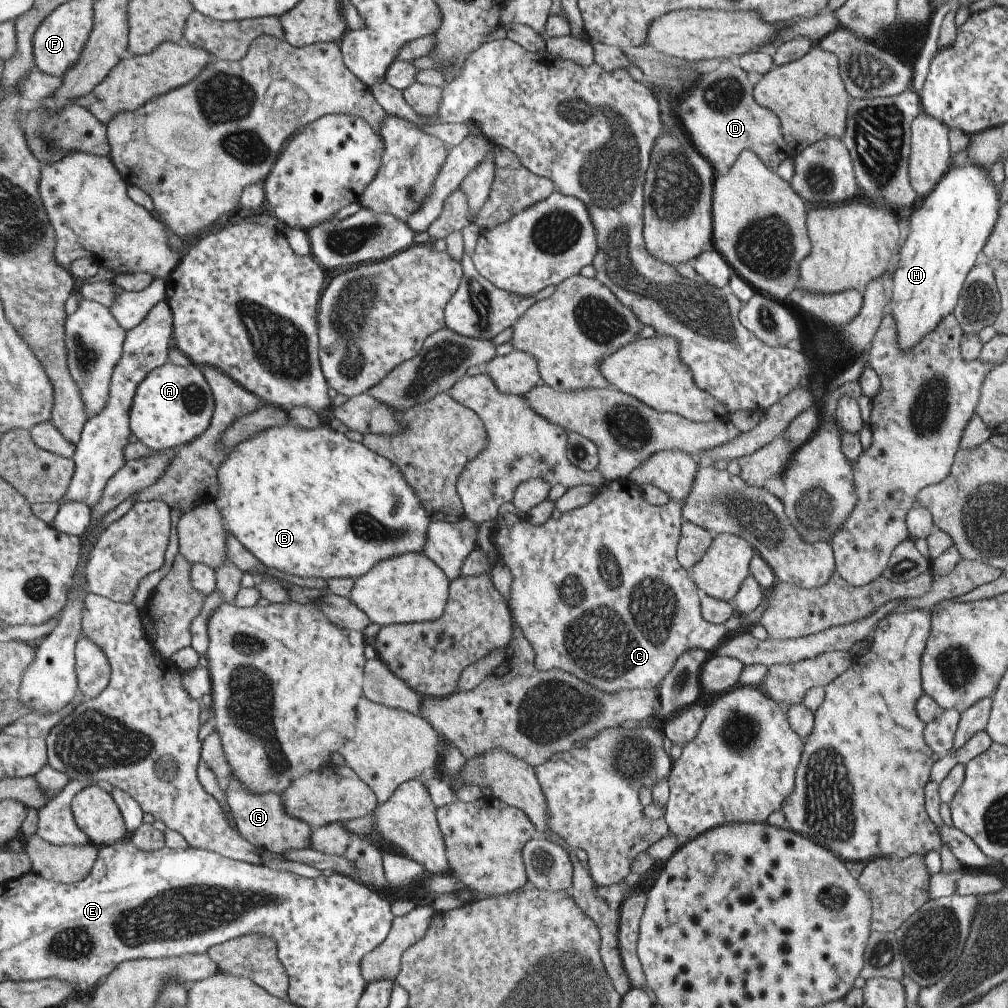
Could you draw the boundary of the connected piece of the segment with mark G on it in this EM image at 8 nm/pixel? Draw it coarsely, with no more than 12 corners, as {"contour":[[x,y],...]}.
{"contour":[[232,778],[226,803],[250,845],[276,855],[309,849],[310,826],[280,795]]}

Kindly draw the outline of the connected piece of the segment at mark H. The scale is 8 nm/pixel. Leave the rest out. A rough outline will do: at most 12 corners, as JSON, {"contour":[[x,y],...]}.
{"contour":[[949,167],[905,214],[888,302],[911,351],[954,311],[1001,204]]}

